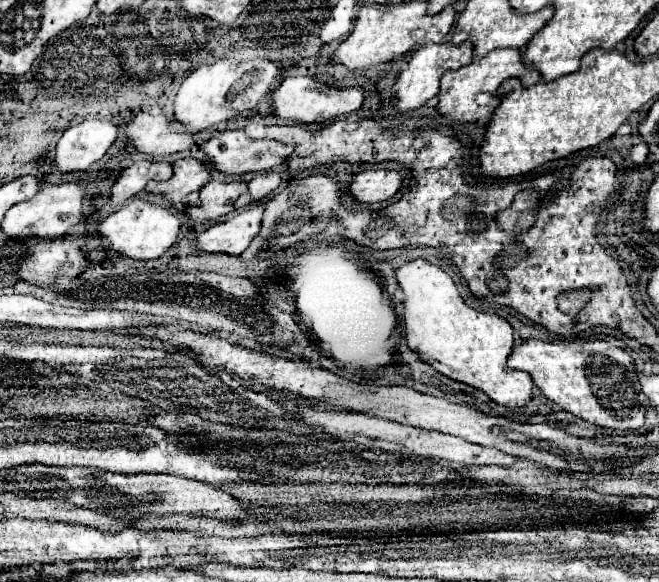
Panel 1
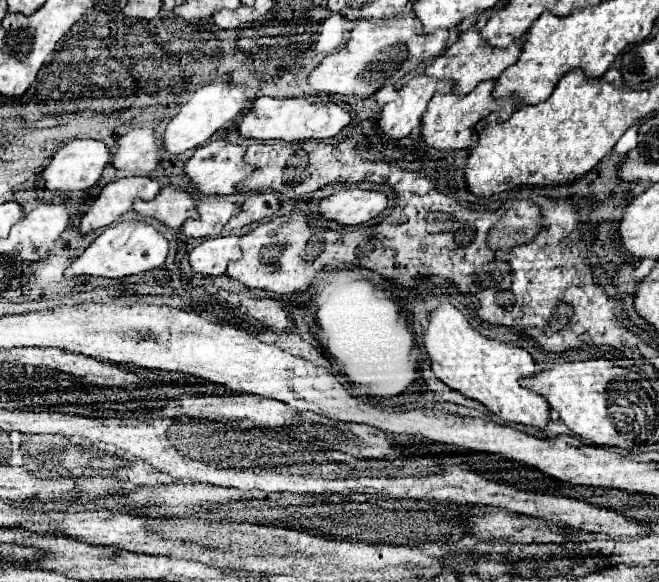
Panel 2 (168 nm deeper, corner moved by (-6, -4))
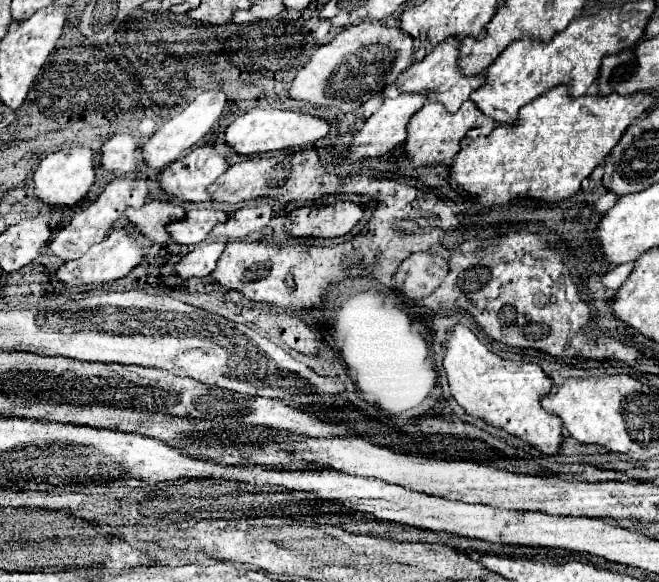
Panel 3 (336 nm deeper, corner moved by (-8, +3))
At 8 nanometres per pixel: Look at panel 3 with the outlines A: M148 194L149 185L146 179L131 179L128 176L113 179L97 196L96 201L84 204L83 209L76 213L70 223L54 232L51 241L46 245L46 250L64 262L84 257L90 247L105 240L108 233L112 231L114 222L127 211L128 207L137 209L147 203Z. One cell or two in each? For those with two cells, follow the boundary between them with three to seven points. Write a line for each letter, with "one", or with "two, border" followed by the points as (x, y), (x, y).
A: one

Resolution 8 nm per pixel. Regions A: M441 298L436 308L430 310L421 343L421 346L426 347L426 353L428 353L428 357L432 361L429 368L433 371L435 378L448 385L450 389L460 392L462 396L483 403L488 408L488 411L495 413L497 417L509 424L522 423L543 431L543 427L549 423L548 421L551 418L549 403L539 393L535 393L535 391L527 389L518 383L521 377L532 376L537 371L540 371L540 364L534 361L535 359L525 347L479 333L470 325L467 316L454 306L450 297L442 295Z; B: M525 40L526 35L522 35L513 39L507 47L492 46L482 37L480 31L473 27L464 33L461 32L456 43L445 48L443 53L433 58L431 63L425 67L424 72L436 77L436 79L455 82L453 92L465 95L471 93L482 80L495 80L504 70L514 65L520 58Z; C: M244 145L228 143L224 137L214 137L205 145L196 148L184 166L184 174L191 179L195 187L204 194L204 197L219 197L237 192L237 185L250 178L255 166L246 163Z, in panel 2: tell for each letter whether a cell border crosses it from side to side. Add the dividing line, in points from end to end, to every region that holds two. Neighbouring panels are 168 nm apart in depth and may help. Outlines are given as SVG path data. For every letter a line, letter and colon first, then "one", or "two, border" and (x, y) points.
A: one
B: one
C: one

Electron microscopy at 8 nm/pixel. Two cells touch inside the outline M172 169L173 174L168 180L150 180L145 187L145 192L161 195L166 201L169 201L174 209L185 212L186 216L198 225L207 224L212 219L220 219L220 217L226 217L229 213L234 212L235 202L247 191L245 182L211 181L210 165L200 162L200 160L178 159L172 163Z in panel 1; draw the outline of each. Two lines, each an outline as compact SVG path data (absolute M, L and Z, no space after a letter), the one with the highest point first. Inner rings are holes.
M184 158L174 161L172 169L173 174L168 180L150 180L145 192L161 195L174 209L185 212L186 208L199 202L200 190L211 179L210 165L193 158Z
M209 180L209 183L200 190L199 202L185 209L186 216L198 225L226 217L234 212L235 202L246 191L245 182L221 183Z

